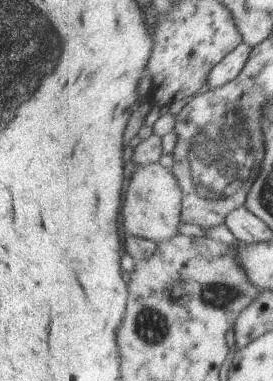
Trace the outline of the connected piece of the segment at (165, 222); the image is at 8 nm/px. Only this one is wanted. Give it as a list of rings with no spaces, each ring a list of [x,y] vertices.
[[[159,163],[139,166],[132,174],[128,196],[125,196],[124,228],[134,236],[144,237],[160,244],[179,234],[178,224],[181,222],[182,211],[183,189],[174,173]]]

